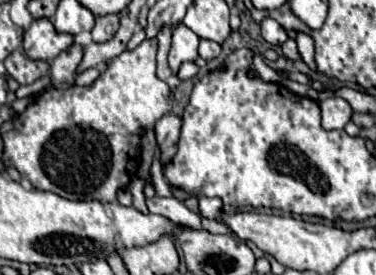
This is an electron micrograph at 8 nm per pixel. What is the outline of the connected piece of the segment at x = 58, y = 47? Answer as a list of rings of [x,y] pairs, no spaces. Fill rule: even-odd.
[[[33,20],[33,24],[25,30],[23,36],[23,50],[31,60],[51,62],[71,44],[73,44],[73,36],[57,34],[49,20]]]

